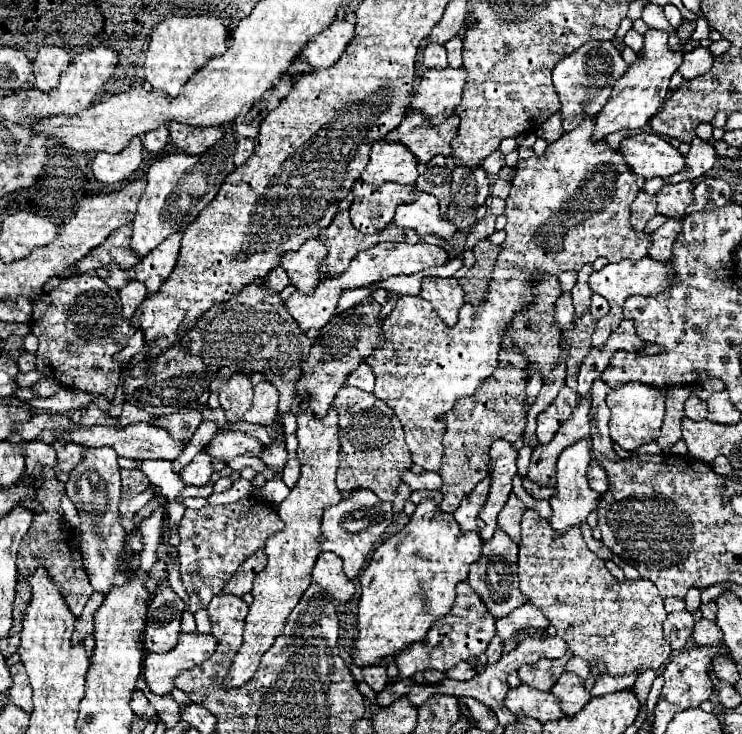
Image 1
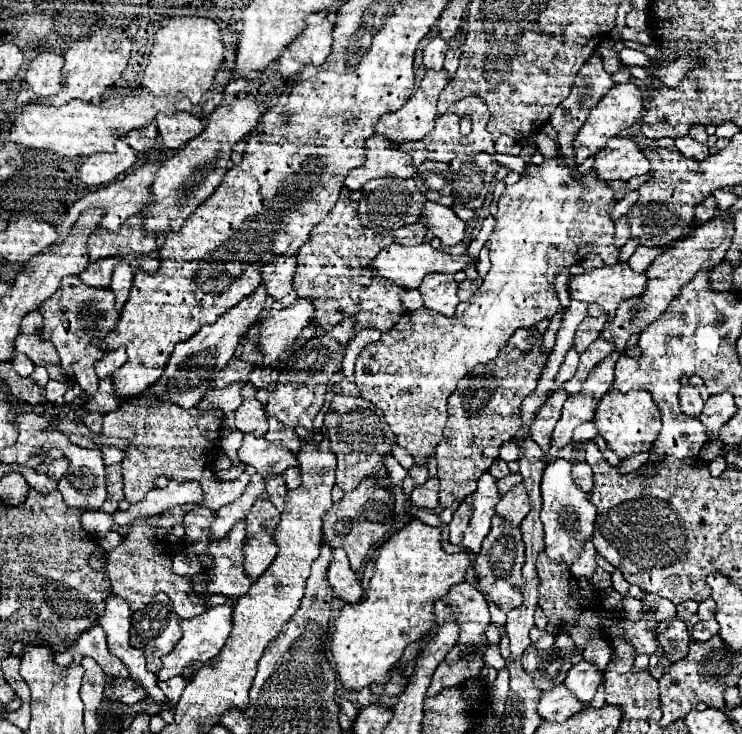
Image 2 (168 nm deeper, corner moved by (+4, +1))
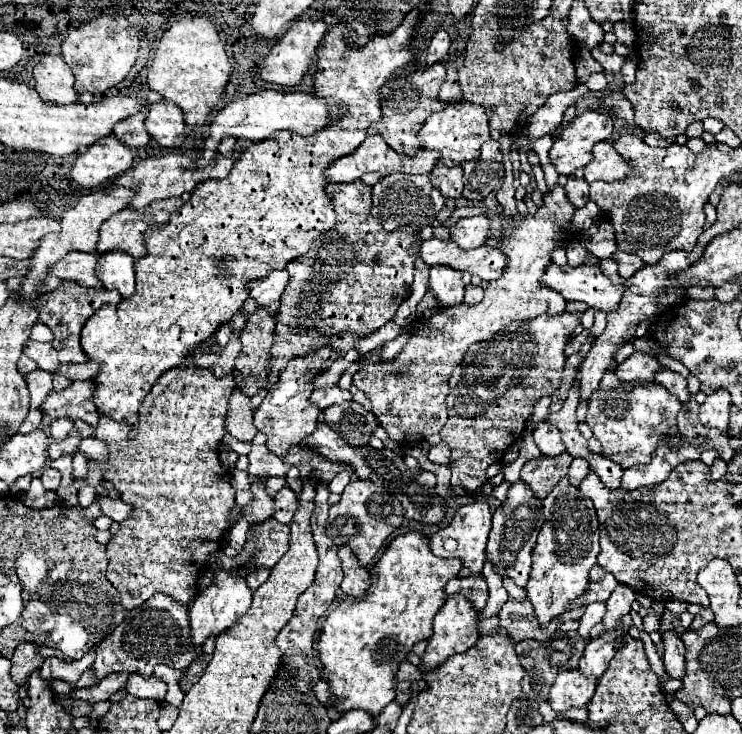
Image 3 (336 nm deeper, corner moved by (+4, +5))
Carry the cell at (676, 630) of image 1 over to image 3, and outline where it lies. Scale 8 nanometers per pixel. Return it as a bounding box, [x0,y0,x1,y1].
[663,630,685,678]

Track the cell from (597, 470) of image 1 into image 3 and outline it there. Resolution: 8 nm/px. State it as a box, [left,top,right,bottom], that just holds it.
[569,458,589,486]

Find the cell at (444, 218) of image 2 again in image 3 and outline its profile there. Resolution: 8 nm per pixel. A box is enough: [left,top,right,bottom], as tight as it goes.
[451,216,489,248]

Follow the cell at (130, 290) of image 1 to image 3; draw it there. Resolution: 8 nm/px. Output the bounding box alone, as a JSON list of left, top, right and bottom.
[97,250,135,298]

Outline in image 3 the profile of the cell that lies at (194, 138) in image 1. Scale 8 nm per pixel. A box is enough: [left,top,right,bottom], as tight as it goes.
[145,100,185,146]

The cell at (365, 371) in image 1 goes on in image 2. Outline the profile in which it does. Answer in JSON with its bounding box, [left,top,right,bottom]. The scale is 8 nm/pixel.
[333,378,359,396]

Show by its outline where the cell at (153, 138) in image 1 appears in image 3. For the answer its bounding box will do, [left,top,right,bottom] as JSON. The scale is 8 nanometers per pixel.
[113,112,151,148]

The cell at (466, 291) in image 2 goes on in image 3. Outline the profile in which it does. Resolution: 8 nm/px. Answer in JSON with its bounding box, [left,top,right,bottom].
[465,286,483,304]

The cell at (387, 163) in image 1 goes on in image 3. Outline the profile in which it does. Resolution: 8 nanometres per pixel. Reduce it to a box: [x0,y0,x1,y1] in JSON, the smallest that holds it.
[327,135,439,182]

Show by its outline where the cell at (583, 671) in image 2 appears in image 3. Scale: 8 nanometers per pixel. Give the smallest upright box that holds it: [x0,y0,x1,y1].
[579,614,631,678]

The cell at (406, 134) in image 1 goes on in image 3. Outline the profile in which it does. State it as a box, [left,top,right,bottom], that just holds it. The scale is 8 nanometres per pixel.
[417,100,491,167]

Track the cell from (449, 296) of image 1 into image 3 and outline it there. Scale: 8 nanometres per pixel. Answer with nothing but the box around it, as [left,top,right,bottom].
[427,266,465,306]

